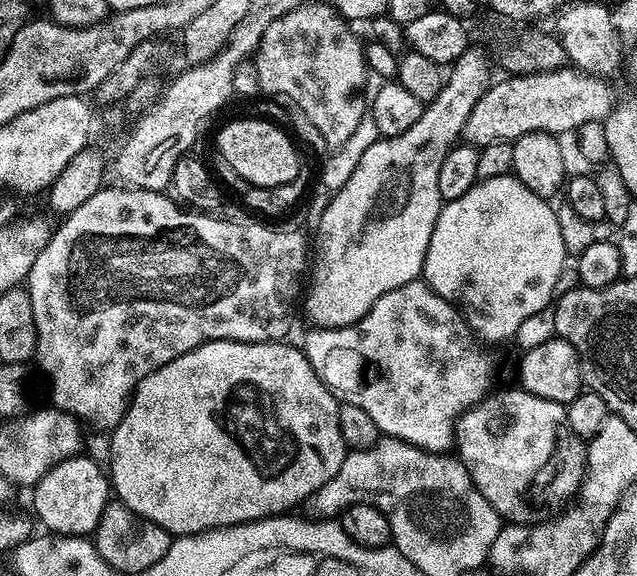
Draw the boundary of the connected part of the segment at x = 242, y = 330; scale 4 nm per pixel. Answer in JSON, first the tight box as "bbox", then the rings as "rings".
{"bbox":[25,187,309,430],"rings":[[[103,187],[98,193],[81,203],[77,211],[66,214],[59,225],[59,230],[52,232],[47,245],[37,255],[29,271],[25,288],[33,307],[33,323],[37,343],[34,360],[39,361],[47,381],[51,384],[50,404],[68,413],[80,422],[88,421],[99,429],[114,430],[127,402],[135,392],[135,386],[145,375],[165,367],[165,363],[178,359],[198,349],[205,341],[237,341],[240,343],[262,343],[264,341],[283,341],[291,329],[291,316],[295,313],[295,300],[300,300],[301,290],[305,285],[305,274],[309,269],[307,241],[295,229],[270,229],[267,225],[238,225],[235,221],[218,221],[218,216],[188,211],[172,201],[163,191],[145,191],[126,187]]]}

